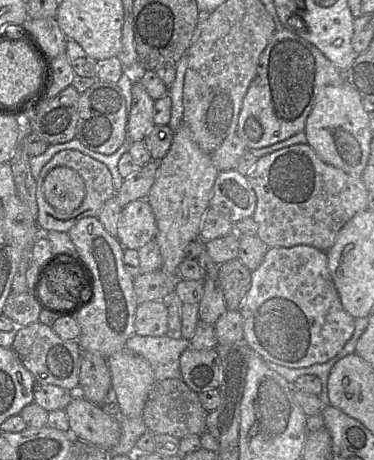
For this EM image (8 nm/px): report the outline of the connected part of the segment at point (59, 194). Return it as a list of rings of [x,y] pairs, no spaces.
[[[55,167],[43,182],[48,204],[57,212],[71,214],[80,207],[86,194],[85,182],[69,167]]]

